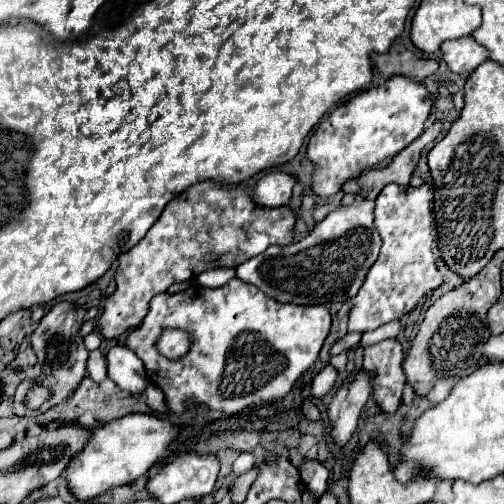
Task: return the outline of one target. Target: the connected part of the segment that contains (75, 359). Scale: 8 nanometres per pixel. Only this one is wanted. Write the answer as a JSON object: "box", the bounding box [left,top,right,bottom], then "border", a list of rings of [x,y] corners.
{"box":[31,302,87,410],"border":[[[57,302],[49,314],[39,322],[37,330],[31,336],[31,344],[33,350],[39,358],[39,366],[41,366],[41,378],[45,378],[47,386],[53,388],[53,400],[47,402],[47,410],[63,404],[71,398],[71,394],[79,388],[85,372],[87,372],[87,348],[83,346],[83,338],[79,336],[79,328],[83,324],[83,316],[85,316],[85,308],[69,304],[69,302]]]}

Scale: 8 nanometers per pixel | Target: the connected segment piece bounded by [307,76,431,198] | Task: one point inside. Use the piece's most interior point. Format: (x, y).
(378, 123)

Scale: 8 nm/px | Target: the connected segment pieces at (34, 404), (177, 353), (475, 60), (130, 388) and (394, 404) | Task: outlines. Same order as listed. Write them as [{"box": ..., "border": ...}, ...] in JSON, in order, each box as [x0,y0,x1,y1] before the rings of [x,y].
[{"box":[25,386,51,410],"border":[[[35,386],[35,388],[31,388],[31,390],[27,392],[27,396],[25,396],[25,406],[27,406],[29,410],[37,410],[37,408],[41,408],[49,398],[51,398],[51,390],[49,390],[49,388],[45,388],[45,386]]]},{"box":[157,328,191,360],"border":[[[167,328],[161,332],[161,336],[157,340],[157,350],[169,360],[183,358],[187,354],[189,346],[191,346],[191,334],[185,330],[173,330],[173,328],[169,330]]]},{"box":[441,36,489,76],"border":[[[471,36],[443,42],[441,52],[447,68],[459,76],[469,76],[489,56],[489,52]]]},{"box":[107,346,149,396],"border":[[[113,346],[107,354],[109,378],[127,394],[137,396],[149,386],[141,360],[127,346]]]},{"box":[363,338,405,414],"border":[[[389,338],[365,348],[363,370],[373,374],[373,396],[379,410],[393,414],[401,404],[405,374],[401,370],[403,346],[397,338]]]}]

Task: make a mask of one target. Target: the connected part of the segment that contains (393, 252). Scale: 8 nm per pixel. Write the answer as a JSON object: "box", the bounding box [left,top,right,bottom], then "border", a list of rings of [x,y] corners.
{"box":[349,184,443,332],"border":[[[387,184],[377,196],[375,228],[383,238],[383,246],[365,284],[351,300],[349,332],[369,332],[409,314],[427,292],[443,282],[431,252],[434,242],[433,197],[433,190],[427,184],[419,188]]]}

